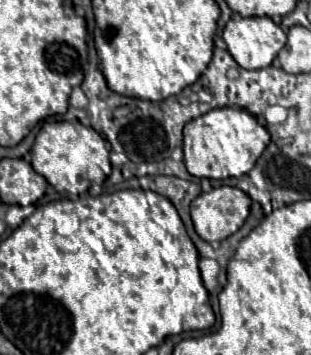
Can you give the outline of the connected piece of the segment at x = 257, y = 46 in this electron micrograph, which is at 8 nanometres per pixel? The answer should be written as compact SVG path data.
M231 18L223 40L241 68L259 70L273 62L287 36L271 18Z

